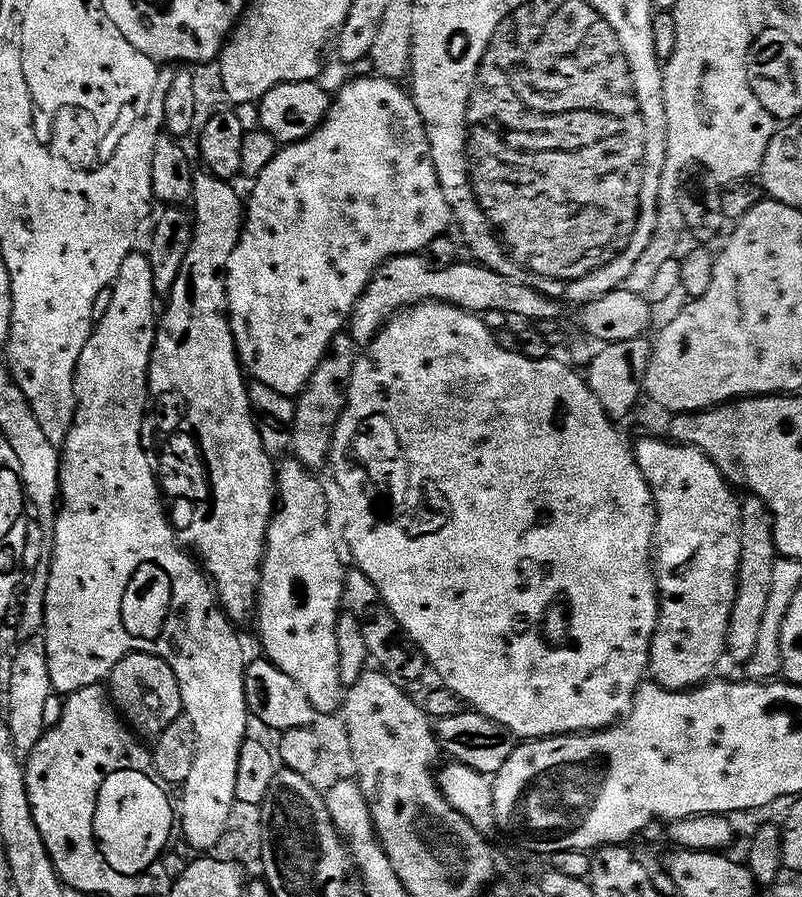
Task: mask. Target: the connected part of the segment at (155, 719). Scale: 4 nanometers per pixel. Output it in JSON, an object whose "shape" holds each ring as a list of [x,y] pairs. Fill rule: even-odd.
{"shape":[[[132,652],[122,657],[108,675],[106,691],[125,725],[140,738],[158,737],[162,730],[166,730],[166,726],[170,726],[170,722],[184,716],[182,690],[174,670],[170,670],[162,658],[145,652]]]}

